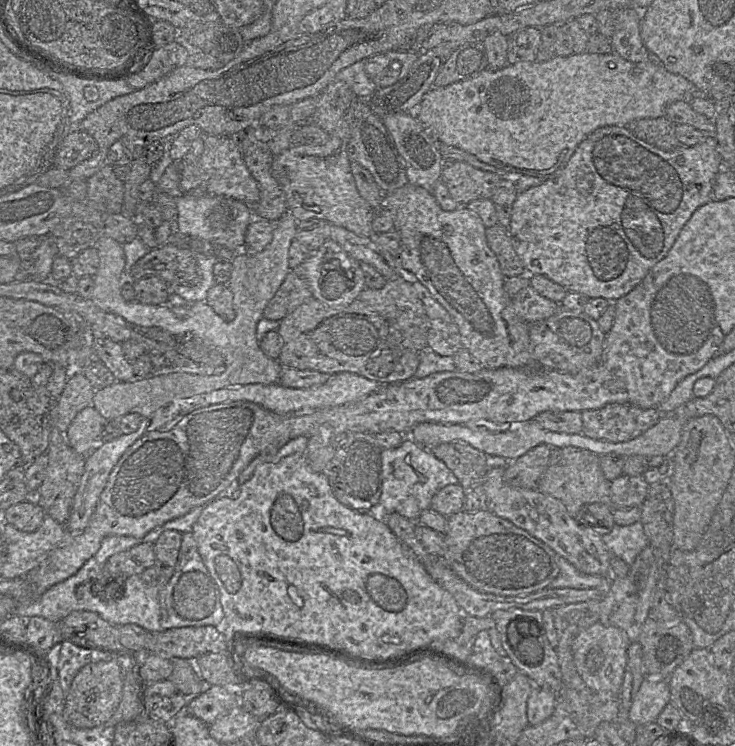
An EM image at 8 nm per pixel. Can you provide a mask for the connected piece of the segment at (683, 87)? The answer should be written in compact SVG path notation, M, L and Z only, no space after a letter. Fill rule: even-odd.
M615 52L610 54L571 54L569 56L557 56L544 62L519 62L513 65L506 65L499 70L487 68L477 76L452 83L445 87L433 87L427 91L418 108L414 112L417 119L426 129L440 142L449 146L462 149L480 161L490 164L498 170L504 172L518 173L534 177L548 178L552 173L562 168L574 153L579 143L595 129L603 126L625 126L636 119L664 117L665 108L669 103L678 100L687 100L693 95L698 95L695 86L684 77L668 72L664 66L655 60L651 55L651 60L646 62L630 62Z

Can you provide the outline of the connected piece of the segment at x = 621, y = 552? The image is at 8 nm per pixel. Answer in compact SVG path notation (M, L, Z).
M640 521L628 526L615 525L609 534L602 536L602 540L613 557L630 566L638 554L649 545Z

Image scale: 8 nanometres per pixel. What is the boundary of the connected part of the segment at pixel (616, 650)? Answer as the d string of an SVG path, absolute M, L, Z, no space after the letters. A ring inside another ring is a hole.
M595 623L581 631L573 640L574 663L585 684L596 691L619 692L627 664L627 649L631 642L619 628Z

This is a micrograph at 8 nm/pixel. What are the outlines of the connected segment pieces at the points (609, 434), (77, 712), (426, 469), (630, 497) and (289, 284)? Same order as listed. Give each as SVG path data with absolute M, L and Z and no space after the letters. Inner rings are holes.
M610 403L599 409L581 412L582 434L587 437L608 442L626 442L636 438L658 423L662 414L657 408L643 409L631 404Z
M116 659L84 665L74 677L65 699L65 719L77 728L103 725L115 713L123 692L123 670Z
M406 436L396 448L381 451L381 495L379 510L398 513L412 521L430 508L432 497L443 487L458 484L457 477L429 449Z
M622 474L611 482L613 508L641 507L648 494L649 484L643 476Z
M301 263L289 270L279 289L264 309L263 317L280 321L311 297L306 271Z

